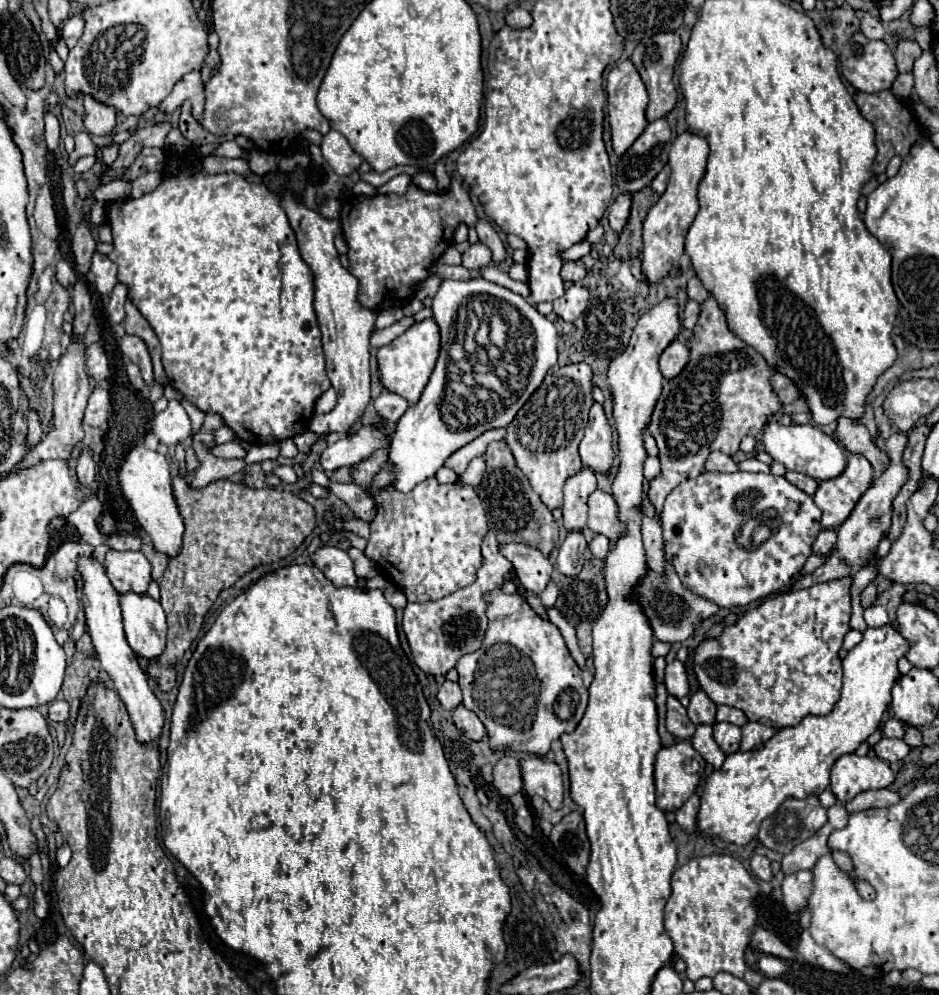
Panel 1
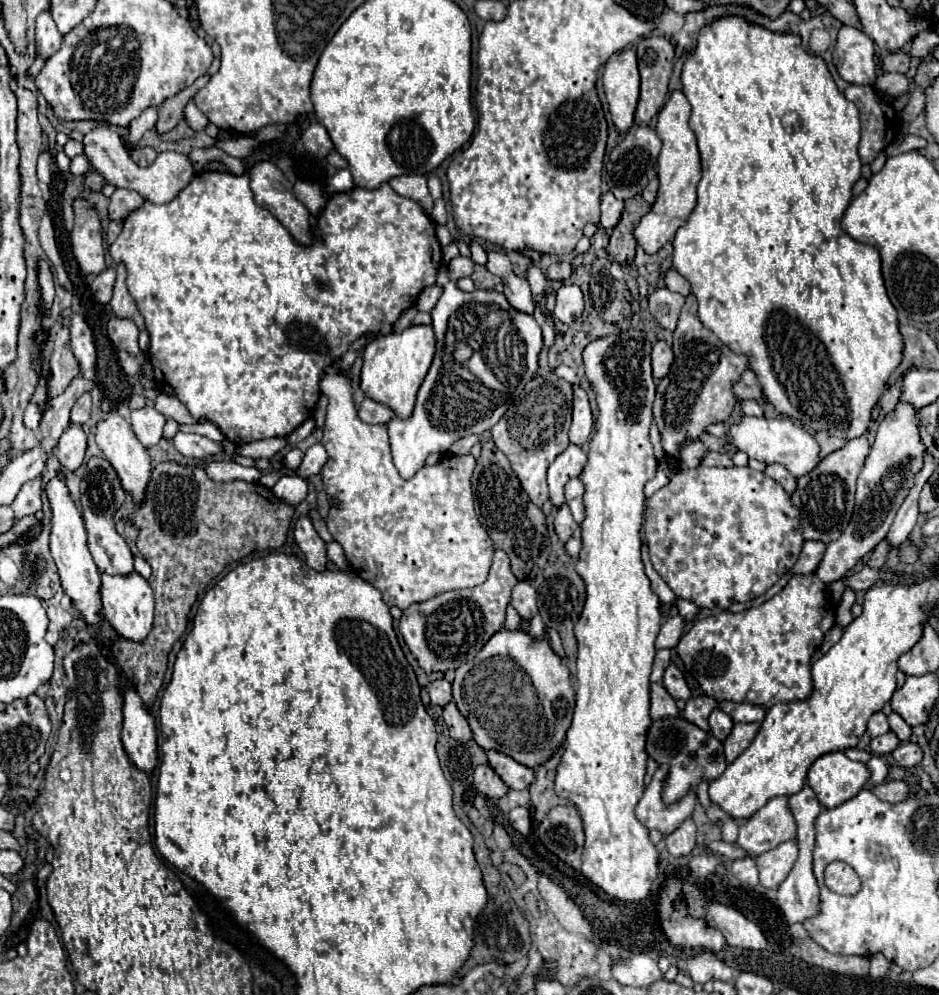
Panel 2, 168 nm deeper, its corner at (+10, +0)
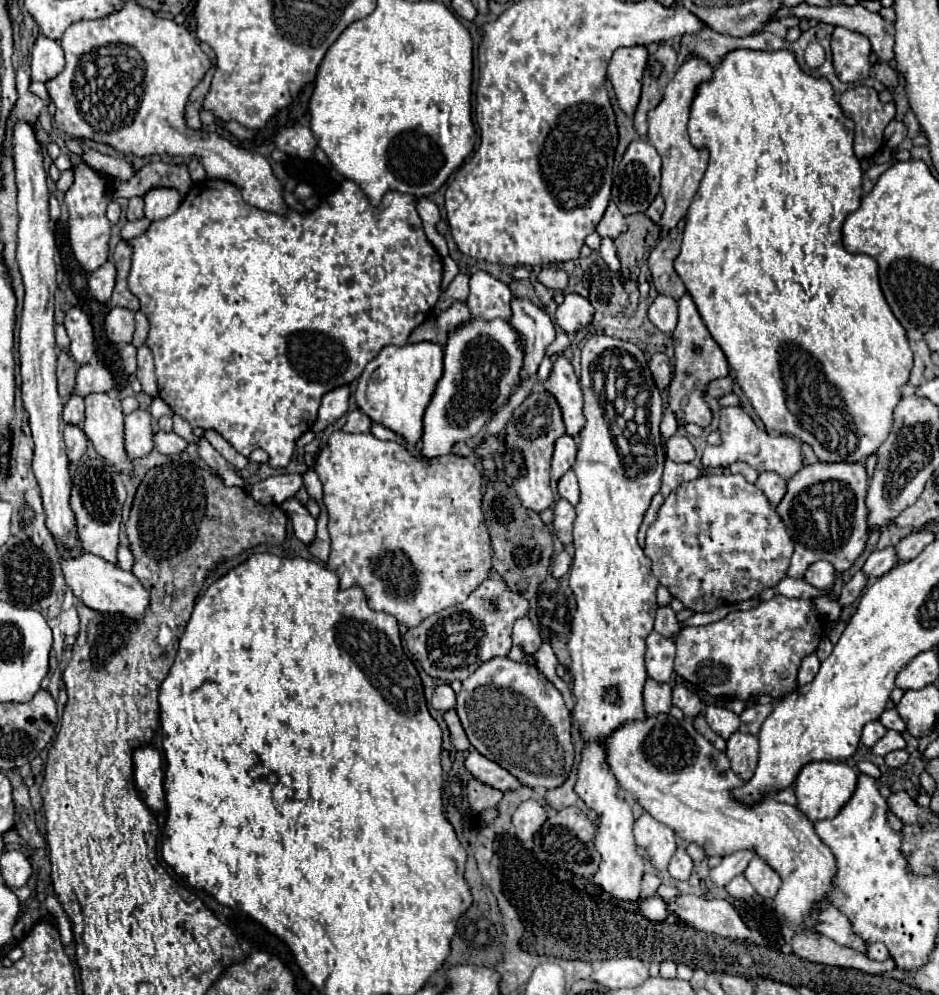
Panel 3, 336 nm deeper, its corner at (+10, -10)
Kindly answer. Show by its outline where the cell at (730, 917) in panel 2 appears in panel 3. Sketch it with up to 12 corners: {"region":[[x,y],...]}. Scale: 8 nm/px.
{"region":[[679,894],[667,910],[697,930],[751,942],[727,900]]}

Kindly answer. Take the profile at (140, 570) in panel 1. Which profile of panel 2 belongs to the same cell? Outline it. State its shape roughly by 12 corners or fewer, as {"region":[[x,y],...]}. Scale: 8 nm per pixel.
{"region":[[83,464],[81,506],[99,572],[127,576],[133,554],[115,532],[125,490],[111,464]]}

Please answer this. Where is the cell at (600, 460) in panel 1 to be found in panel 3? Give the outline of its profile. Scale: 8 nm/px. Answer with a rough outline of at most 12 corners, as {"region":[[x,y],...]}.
{"region":[[559,354],[545,390],[555,396],[567,434],[585,424],[583,394],[571,362]]}

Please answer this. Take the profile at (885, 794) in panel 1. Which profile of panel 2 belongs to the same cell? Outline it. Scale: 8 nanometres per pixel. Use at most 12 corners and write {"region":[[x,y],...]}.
{"region":[[883,782],[869,790],[885,802],[901,802],[909,788],[905,782]]}

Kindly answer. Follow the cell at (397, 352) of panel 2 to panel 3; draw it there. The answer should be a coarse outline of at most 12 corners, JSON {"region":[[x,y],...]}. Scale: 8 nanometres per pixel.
{"region":[[433,342],[385,346],[355,390],[409,444],[443,374]]}

